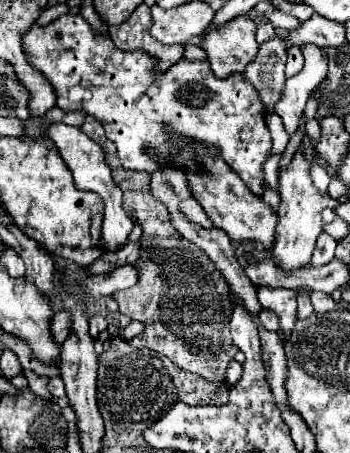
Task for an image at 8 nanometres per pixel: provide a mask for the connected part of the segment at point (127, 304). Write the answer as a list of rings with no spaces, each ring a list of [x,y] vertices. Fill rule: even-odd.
[[[144,185],[144,191],[142,187],[122,189],[124,199],[130,205],[132,221],[142,225],[142,251],[140,261],[136,263],[140,273],[138,285],[114,295],[122,315],[146,323],[146,329],[130,339],[130,345],[154,349],[178,367],[196,373],[206,381],[226,383],[226,367],[238,353],[238,347],[226,329],[228,309],[232,309],[226,279],[202,249],[176,233],[170,225],[166,207],[150,197],[150,185]]]

